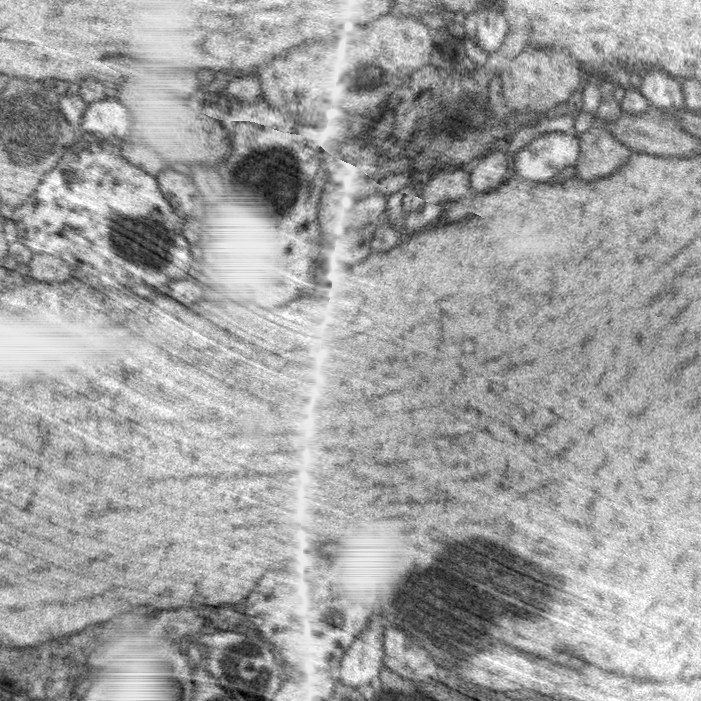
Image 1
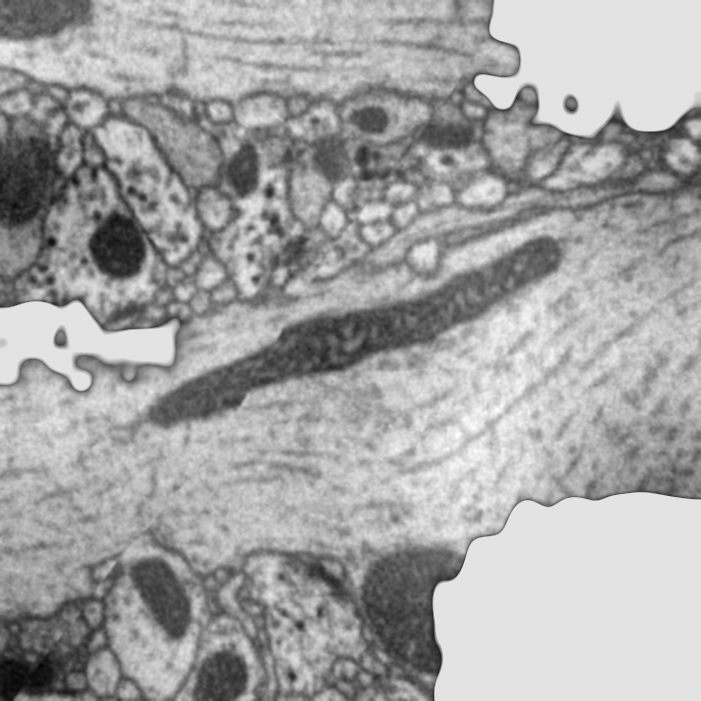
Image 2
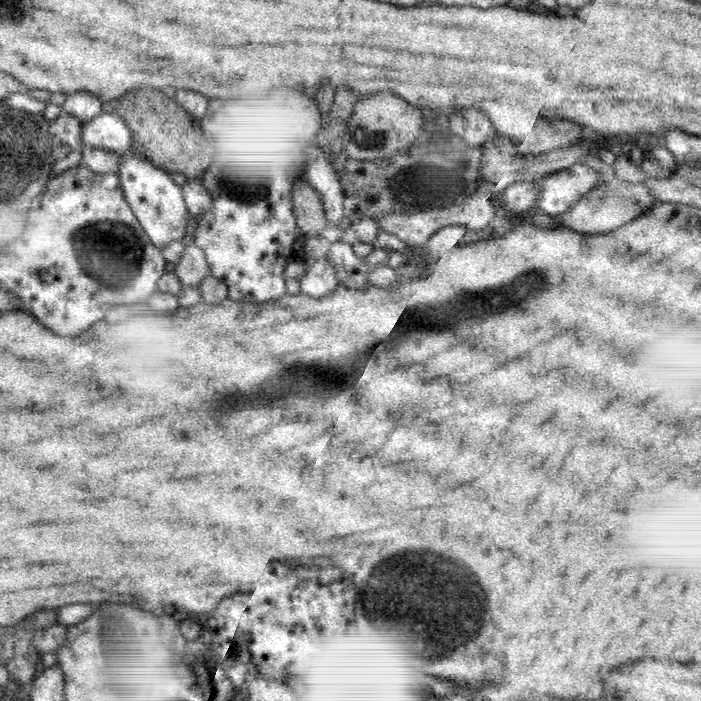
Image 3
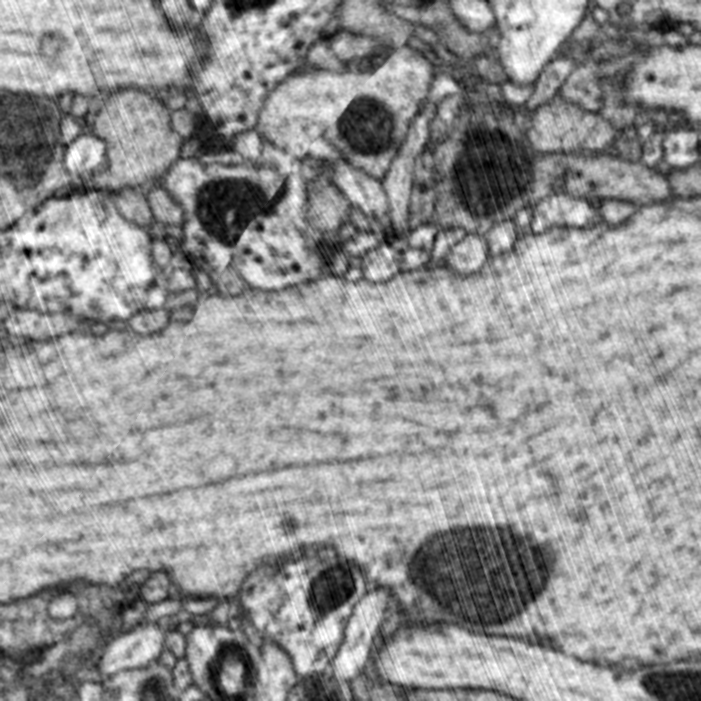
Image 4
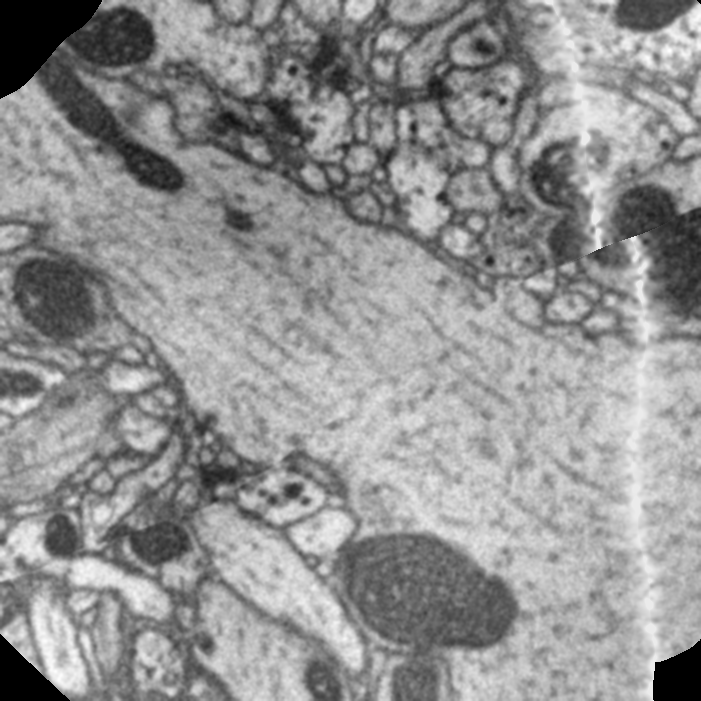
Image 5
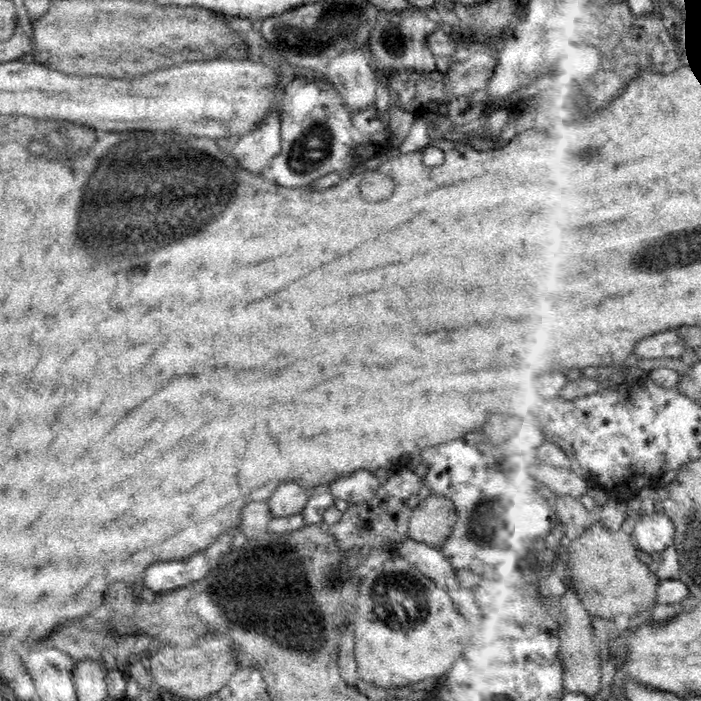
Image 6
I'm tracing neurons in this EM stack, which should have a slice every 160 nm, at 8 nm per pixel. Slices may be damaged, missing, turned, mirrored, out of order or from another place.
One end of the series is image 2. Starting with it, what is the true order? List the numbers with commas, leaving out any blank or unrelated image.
2, 3, 1, 4, 6, 5

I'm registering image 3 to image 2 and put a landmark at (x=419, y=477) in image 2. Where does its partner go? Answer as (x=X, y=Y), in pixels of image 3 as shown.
(x=406, y=477)

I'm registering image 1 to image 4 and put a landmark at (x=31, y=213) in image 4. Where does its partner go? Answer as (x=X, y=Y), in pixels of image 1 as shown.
(x=50, y=168)

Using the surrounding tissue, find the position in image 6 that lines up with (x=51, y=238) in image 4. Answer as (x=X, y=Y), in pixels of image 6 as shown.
(x=653, y=446)

